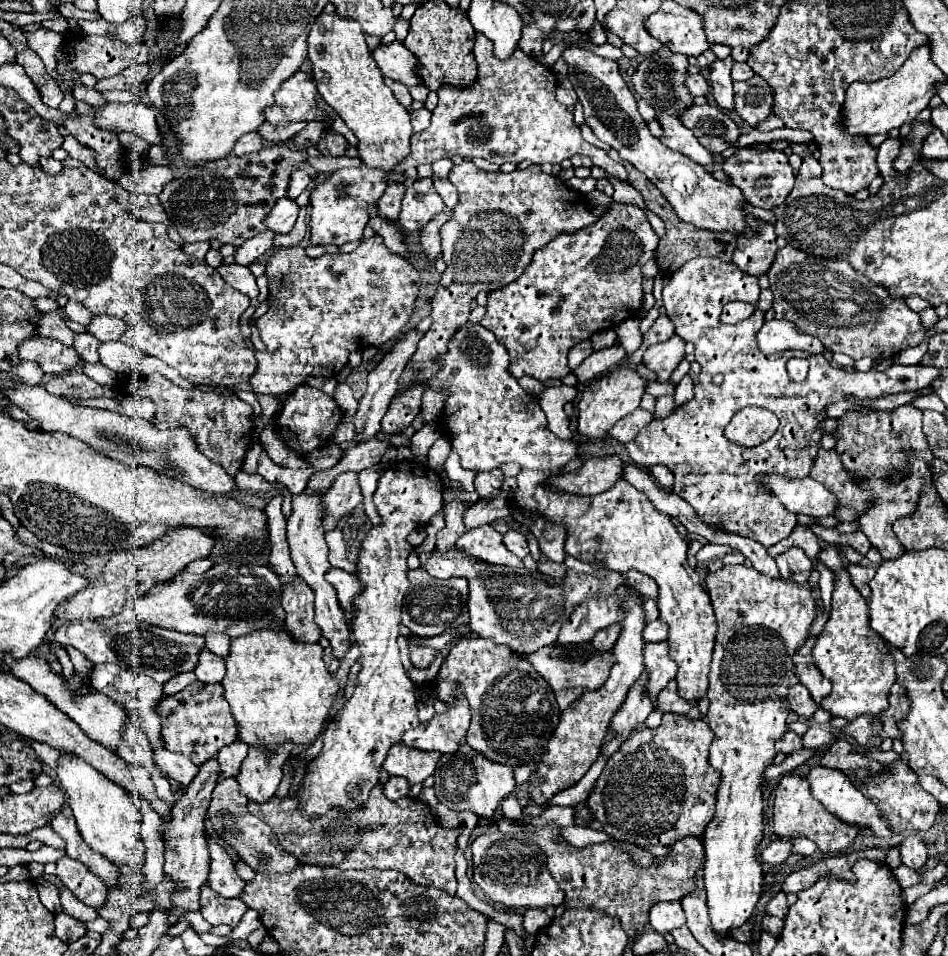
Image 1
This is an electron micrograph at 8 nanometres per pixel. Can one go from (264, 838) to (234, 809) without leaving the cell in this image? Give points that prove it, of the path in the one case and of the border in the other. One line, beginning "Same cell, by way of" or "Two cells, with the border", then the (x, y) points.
Same cell, by way of (260, 840)

